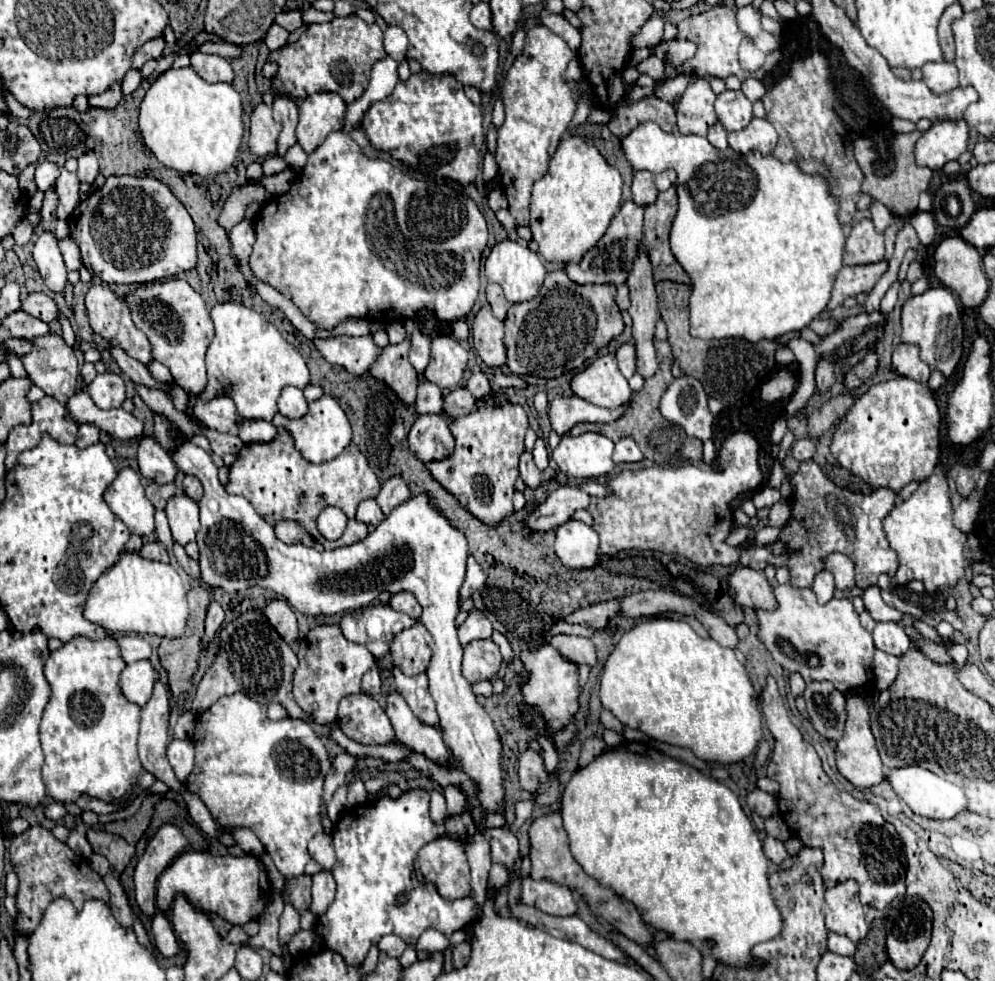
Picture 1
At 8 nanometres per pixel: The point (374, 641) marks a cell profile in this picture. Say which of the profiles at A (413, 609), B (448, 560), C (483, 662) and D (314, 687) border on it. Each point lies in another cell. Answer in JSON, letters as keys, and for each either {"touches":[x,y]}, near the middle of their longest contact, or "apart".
{"A":{"touches":[403,612]},"B":{"touches":[360,609]},"C":"apart","D":{"touches":[357,643]}}

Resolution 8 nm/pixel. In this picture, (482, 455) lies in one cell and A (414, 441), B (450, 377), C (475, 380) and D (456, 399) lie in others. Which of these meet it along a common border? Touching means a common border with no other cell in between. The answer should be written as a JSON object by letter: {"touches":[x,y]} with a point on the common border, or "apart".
{"A":{"touches":[451,450]},"B":"apart","C":{"touches":[486,395]},"D":{"touches":[465,414]}}

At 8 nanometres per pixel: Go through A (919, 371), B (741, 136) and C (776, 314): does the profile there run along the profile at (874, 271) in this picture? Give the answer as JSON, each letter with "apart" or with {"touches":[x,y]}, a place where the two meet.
{"A":"apart","B":"apart","C":{"touches":[832,287]}}

